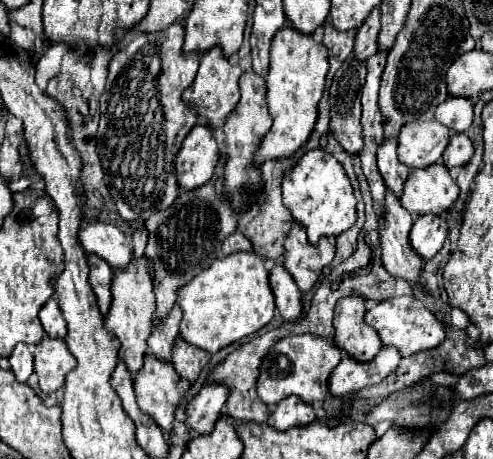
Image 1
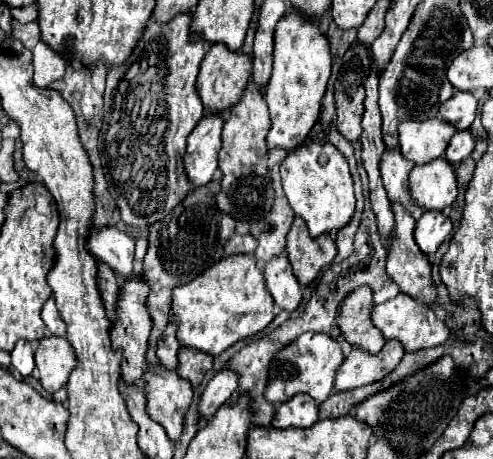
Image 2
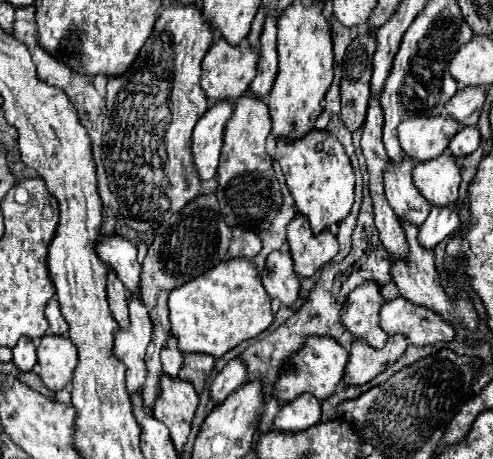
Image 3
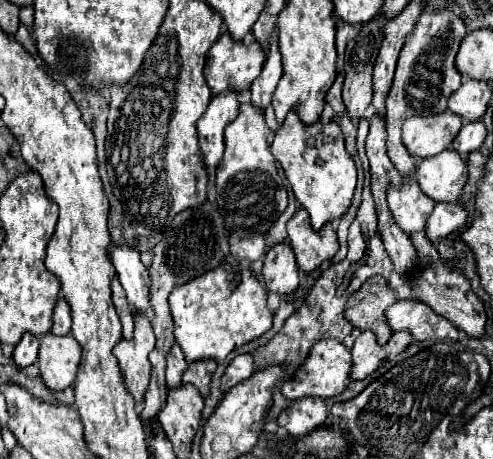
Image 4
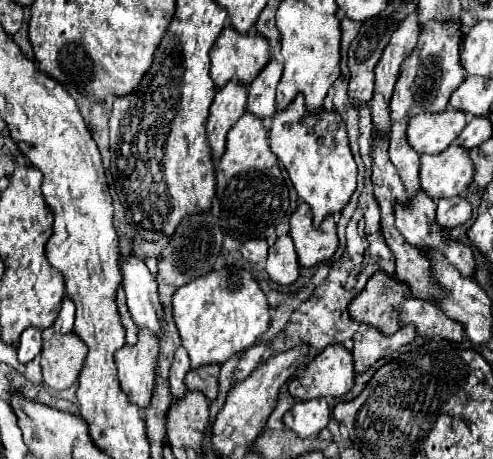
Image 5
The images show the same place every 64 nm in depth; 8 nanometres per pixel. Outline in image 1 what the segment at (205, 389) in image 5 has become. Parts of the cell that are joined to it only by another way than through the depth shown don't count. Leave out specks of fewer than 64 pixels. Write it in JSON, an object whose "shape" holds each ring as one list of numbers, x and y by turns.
{"shape":[[180,336,176,338,174,346,172,346,172,364,176,368,176,372,180,376,184,376,186,380,194,382,200,374,200,370,204,366,208,366,210,362,210,354,188,344,186,340,182,340]]}

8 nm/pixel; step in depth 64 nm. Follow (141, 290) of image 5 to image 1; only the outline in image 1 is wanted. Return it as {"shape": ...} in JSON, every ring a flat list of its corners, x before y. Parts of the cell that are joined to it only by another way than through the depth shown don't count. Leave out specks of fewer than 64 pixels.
{"shape":[[100,220,84,222,78,232,78,240,84,252,98,254,112,268,124,268,132,258,130,238,116,226,104,224]]}

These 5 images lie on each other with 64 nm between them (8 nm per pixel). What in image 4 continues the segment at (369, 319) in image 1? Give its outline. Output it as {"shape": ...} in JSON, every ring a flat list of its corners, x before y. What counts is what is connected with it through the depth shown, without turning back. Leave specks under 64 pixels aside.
{"shape":[[396,300,384,312,392,330,408,330,416,342,432,338,458,340,458,328,416,300]]}

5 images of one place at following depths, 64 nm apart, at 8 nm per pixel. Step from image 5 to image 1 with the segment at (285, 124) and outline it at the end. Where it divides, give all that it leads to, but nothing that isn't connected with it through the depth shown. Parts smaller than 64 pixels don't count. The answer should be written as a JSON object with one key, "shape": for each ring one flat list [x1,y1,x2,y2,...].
{"shape":[[324,150,306,152,306,156,302,156,290,172,286,172,282,182,282,198,292,218,306,228,310,244,318,244,322,236,338,236,356,222,356,198,350,180,340,164,336,164,336,158,328,156]]}

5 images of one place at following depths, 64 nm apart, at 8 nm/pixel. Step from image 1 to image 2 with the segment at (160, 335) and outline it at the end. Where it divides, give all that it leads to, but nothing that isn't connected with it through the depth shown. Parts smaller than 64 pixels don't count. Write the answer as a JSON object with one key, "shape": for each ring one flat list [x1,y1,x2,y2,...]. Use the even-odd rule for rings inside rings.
{"shape":[[218,184,194,188,164,218,160,218,156,224,148,226,148,252,144,256,144,280,150,286,148,310,150,310,154,328,152,328,146,360,152,364,158,364,156,362,156,356,158,356,160,364,168,370,176,370,178,348,180,348,180,342,176,338,176,322,170,320,172,290,176,286,186,284,188,280,196,278,200,272,208,270,212,264,216,264,216,260,220,260,224,256,224,242,234,234,236,222,232,216,224,214,216,206,216,200,214,200,216,192,218,192],[164,324,168,324,166,330,164,330],[160,332,164,332,164,334,156,344,156,336,160,336]]}

